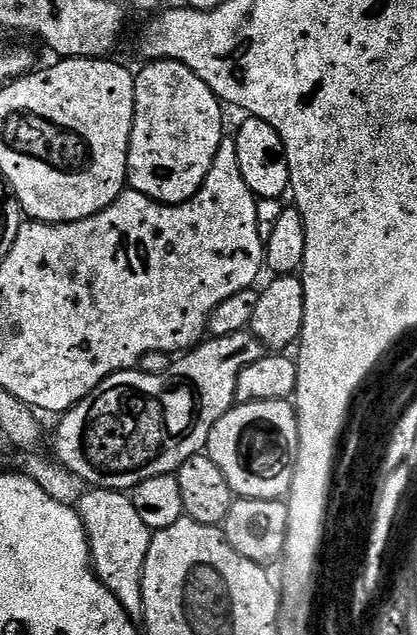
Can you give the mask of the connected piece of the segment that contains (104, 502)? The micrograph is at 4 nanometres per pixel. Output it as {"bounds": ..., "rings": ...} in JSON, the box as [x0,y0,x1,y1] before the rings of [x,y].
{"bounds":[76,488,152,619],"rings":[[[91,488],[76,506],[84,523],[86,538],[90,544],[90,559],[94,573],[116,595],[120,607],[131,619],[141,618],[144,607],[142,576],[148,559],[148,547],[152,530],[140,519],[129,492],[116,489]]]}

